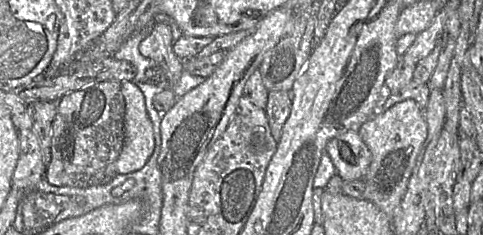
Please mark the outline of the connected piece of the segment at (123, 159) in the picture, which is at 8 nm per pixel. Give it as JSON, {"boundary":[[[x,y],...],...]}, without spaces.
{"boundary":[[[122,81],[125,100],[125,139],[116,162],[118,174],[141,169],[153,153],[155,140],[153,125],[146,110],[145,98],[133,81]]]}

